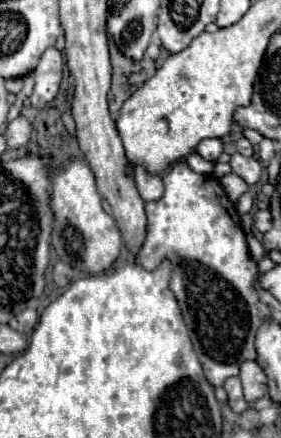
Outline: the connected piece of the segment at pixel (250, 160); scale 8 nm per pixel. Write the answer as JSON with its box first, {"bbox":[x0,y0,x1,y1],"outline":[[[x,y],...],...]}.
{"bbox":[229,153,263,185],"outline":[[[235,153],[229,165],[233,167],[233,173],[239,175],[247,185],[255,185],[263,175],[263,169],[255,157],[245,157],[241,153]]]}

